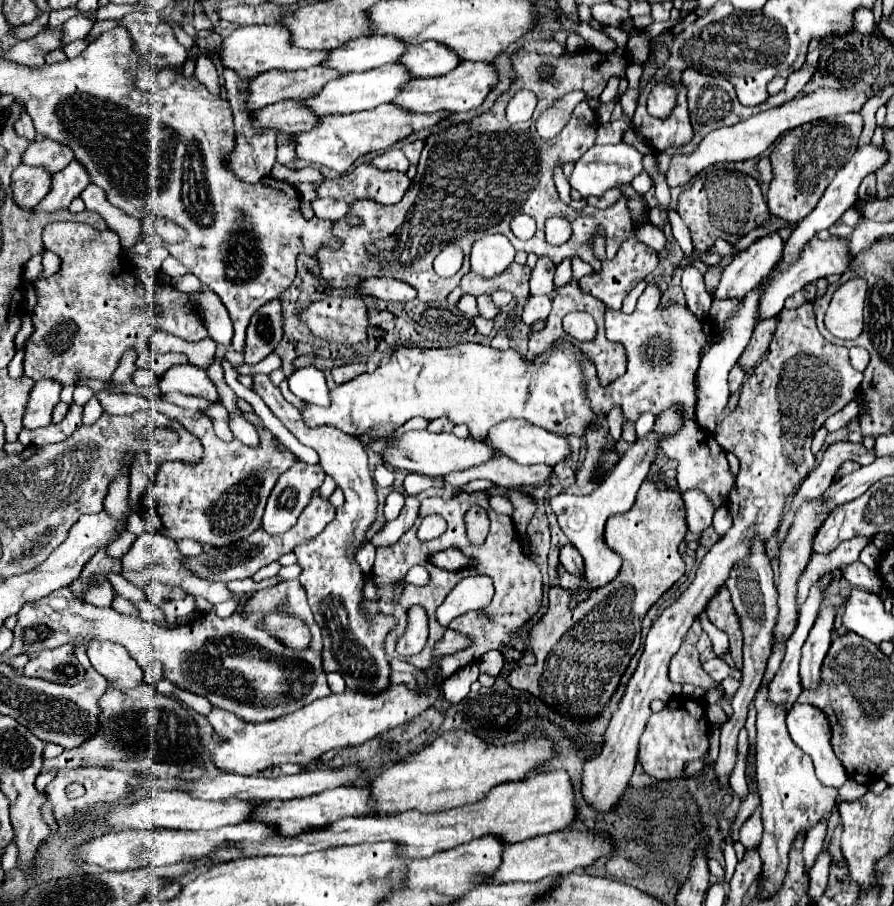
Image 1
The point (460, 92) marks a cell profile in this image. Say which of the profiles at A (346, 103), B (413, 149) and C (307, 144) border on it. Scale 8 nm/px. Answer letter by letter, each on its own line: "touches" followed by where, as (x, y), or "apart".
A: touches (401, 90)
B: apart
C: touches (417, 112)

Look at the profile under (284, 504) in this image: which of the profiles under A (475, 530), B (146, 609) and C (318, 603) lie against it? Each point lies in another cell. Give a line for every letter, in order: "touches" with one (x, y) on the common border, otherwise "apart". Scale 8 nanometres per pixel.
A: apart
B: apart
C: touches (322, 469)

